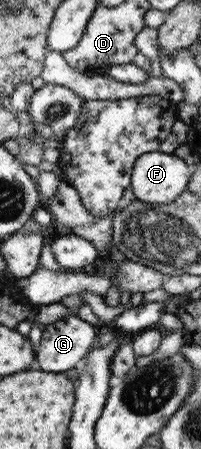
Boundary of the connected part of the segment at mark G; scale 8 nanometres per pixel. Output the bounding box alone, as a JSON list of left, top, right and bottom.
[34,314,99,372]

